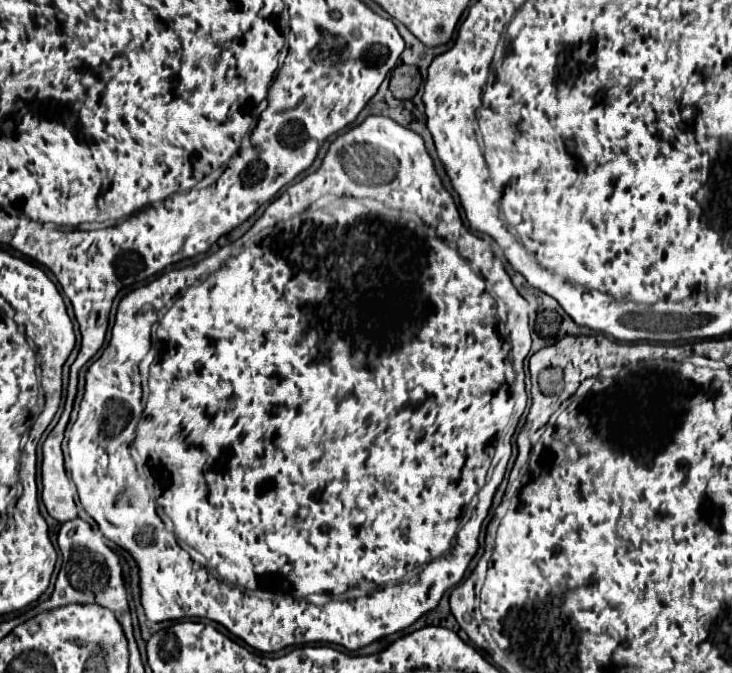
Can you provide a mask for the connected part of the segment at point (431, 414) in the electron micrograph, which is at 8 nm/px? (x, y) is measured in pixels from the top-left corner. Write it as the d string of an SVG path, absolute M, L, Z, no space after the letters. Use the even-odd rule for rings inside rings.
M369 115L361 125L355 125L351 127L347 133L339 135L331 145L329 145L329 151L321 163L321 167L307 175L305 179L293 183L291 187L287 187L275 201L269 203L269 207L265 209L265 213L255 221L255 225L239 239L235 241L235 245L227 247L227 249L221 249L219 253L199 261L197 265L193 267L187 267L187 269L179 269L179 271L171 271L171 273L165 273L161 277L157 277L155 281L143 285L143 287L137 287L133 289L131 293L127 293L119 307L117 307L117 315L115 315L115 325L113 325L113 331L111 331L111 341L107 345L107 349L101 353L101 357L97 361L93 361L93 365L87 369L87 375L85 375L85 395L83 395L83 401L81 401L81 407L79 407L79 415L71 427L71 433L69 433L69 443L67 443L67 449L69 449L69 457L71 457L71 465L69 463L71 479L77 488L77 495L79 495L79 501L81 505L85 507L85 511L97 521L101 533L111 539L113 543L117 543L119 547L125 547L133 559L137 561L139 565L139 577L141 577L141 603L145 607L145 615L149 621L153 623L163 623L163 621L180 621L184 618L198 617L201 619L209 619L209 621L215 621L219 625L223 625L225 629L229 629L235 637L243 639L249 647L261 651L261 653L275 653L275 651L281 651L289 645L305 645L305 643L335 643L335 645L343 645L345 649L349 651L355 651L355 649L361 649L381 637L387 637L387 635L393 635L395 631L401 631L401 629L407 629L409 625L413 625L423 613L431 611L437 607L439 599L443 597L443 593L447 589L451 589L453 585L457 585L467 567L469 567L469 561L475 557L477 549L479 549L479 534L481 525L487 517L489 510L493 503L493 498L497 487L500 486L503 481L508 461L511 457L509 453L512 453L511 438L517 427L517 421L522 416L528 401L528 394L526 392L525 385L525 370L524 360L527 358L532 345L531 327L529 325L529 309L527 301L519 295L518 290L512 283L511 277L505 271L502 259L496 257L493 253L493 249L488 238L482 238L465 227L459 211L457 211L457 205L451 197L451 193L441 185L441 177L437 175L435 171L435 165L433 165L433 159L429 157L427 149L425 149L425 143L423 143L423 137L407 127L401 127L399 123L395 123L393 119L389 117L383 117L383 115ZM447 241L455 241L455 245L449 245ZM185 289L185 293L173 303L173 307L165 313L165 317L161 319L161 325L159 325L159 341L161 341L161 349L159 349L159 355L157 359L153 361L153 365L150 366L149 371L149 401L147 401L145 409L142 402L142 384L141 375L139 369L139 363L141 359L149 353L151 349L151 325L159 319L159 311L169 303L171 297L175 297L177 293L181 293ZM125 415L131 415L129 423L127 423L127 417ZM131 437L137 451L141 453L141 457L153 467L153 477L157 481L157 489L155 489L155 499L149 495L145 497L139 497L139 489L137 489L137 477L133 477L133 457L129 453L129 445L131 445ZM478 493L479 502L473 511L473 517L459 529L459 523L465 515L465 509L467 505L471 503L471 499ZM157 507L161 507L167 515L167 519L173 521L173 531L165 531L165 523L163 519L159 517L157 513ZM181 543L187 543L191 545L193 549L197 549L199 553L203 553L207 557L207 561L211 563L211 567L217 569L217 575L211 575L207 567L191 561L189 553L185 549L181 549ZM259 597L279 597L279 601L259 601ZM301 599L307 599L307 601L321 606L321 607L299 607L299 601Z

